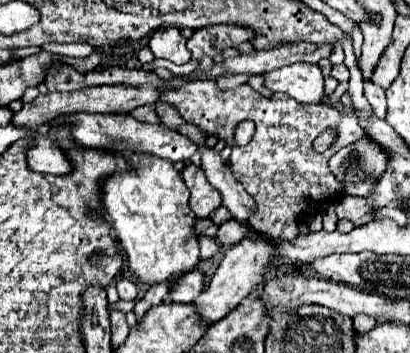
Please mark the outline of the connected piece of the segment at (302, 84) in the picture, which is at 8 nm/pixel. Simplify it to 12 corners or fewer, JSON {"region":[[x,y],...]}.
{"region":[[311,63],[263,73],[263,85],[301,103],[319,103],[323,73]]}

